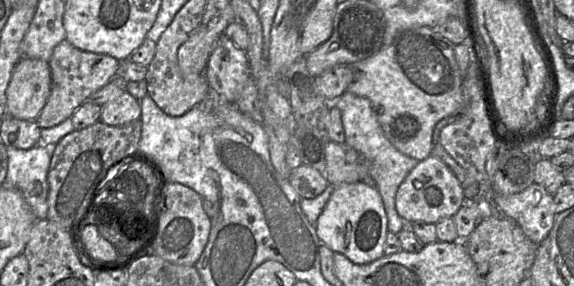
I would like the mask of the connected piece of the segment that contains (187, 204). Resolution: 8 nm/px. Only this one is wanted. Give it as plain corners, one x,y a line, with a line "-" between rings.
164,182
156,202
157,227
150,255
178,265
194,266
208,242
211,218
203,209
203,198
193,189
176,182

